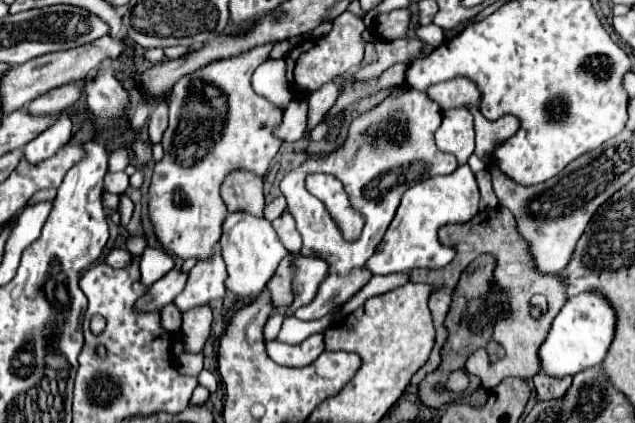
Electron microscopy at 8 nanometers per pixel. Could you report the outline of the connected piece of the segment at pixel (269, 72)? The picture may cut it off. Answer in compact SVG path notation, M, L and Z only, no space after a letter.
M266 60L252 74L252 88L256 94L268 98L278 108L286 106L292 98L292 88L286 80L284 60Z

